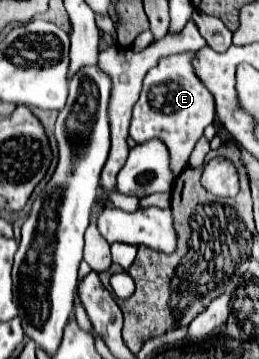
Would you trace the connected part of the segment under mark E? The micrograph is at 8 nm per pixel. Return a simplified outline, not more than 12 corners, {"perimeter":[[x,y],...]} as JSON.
{"perimeter":[[197,51],[147,71],[133,107],[135,143],[159,139],[171,173],[213,123]]}

